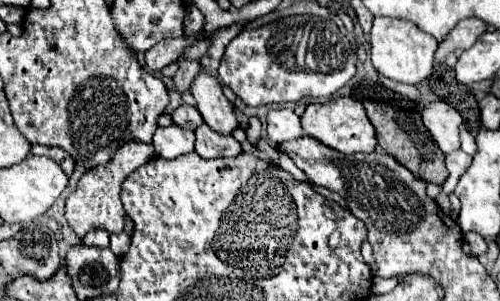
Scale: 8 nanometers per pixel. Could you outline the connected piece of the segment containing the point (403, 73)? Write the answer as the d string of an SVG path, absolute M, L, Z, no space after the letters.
M378 16L374 18L372 30L370 30L370 56L372 56L372 64L374 68L396 80L396 82L404 82L404 84L418 84L420 80L428 78L432 74L432 64L434 64L434 50L438 48L438 42L418 30L414 24L410 24L408 20L398 20L398 18L386 18L386 16Z

